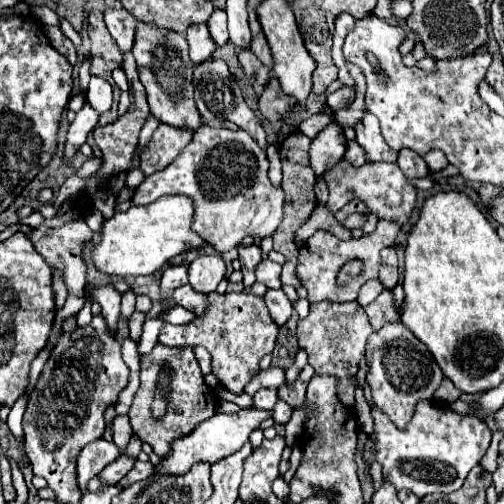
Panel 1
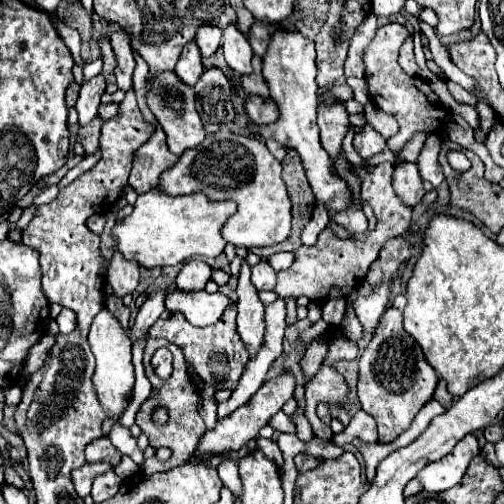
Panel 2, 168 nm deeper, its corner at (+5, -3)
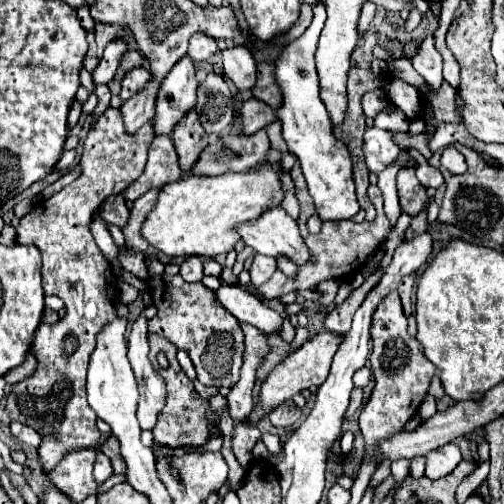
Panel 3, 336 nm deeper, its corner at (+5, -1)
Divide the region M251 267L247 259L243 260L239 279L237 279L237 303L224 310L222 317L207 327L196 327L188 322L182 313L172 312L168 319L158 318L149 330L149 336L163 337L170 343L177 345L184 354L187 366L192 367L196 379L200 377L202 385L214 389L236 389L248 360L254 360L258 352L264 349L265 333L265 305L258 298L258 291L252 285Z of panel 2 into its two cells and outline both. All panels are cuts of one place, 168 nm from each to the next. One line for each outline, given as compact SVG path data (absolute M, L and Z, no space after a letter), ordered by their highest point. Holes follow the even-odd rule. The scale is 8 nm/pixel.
M247 259L243 260L239 279L237 279L237 332L243 341L243 346L249 354L249 360L254 360L258 352L264 349L265 333L265 305L258 298L258 291L252 285L251 267Z
M233 305L224 310L222 317L207 327L196 327L188 322L182 313L172 312L168 319L158 318L149 330L149 336L163 337L177 345L184 354L187 366L192 367L196 379L200 377L202 385L214 389L236 389L241 375L249 360L248 351L237 332L237 306Z

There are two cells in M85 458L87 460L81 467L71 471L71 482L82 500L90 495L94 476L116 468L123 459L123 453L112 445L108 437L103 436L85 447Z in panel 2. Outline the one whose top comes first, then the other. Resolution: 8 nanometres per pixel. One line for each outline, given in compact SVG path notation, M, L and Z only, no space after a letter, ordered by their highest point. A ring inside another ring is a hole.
M103 436L94 439L85 447L85 458L89 462L103 461L103 463L110 464L112 468L116 468L123 459L123 453L112 445L108 437Z
M86 460L81 467L74 468L71 471L71 482L82 500L90 495L94 476L109 470L113 470L110 464L103 463L103 461L89 462L89 460Z

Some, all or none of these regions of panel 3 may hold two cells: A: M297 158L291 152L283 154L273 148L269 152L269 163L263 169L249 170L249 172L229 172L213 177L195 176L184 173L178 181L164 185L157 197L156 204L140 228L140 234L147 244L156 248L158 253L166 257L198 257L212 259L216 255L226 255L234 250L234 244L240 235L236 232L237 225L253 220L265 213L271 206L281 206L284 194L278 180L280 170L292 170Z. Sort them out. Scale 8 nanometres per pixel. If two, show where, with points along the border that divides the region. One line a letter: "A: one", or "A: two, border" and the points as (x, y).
A: one

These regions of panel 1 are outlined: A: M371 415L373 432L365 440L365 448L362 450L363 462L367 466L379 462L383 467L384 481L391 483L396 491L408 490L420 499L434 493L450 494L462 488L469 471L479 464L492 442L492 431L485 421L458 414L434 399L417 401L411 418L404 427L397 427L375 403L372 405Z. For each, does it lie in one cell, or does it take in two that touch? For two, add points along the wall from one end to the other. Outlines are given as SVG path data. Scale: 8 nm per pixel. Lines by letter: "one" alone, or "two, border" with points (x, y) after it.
A: one

